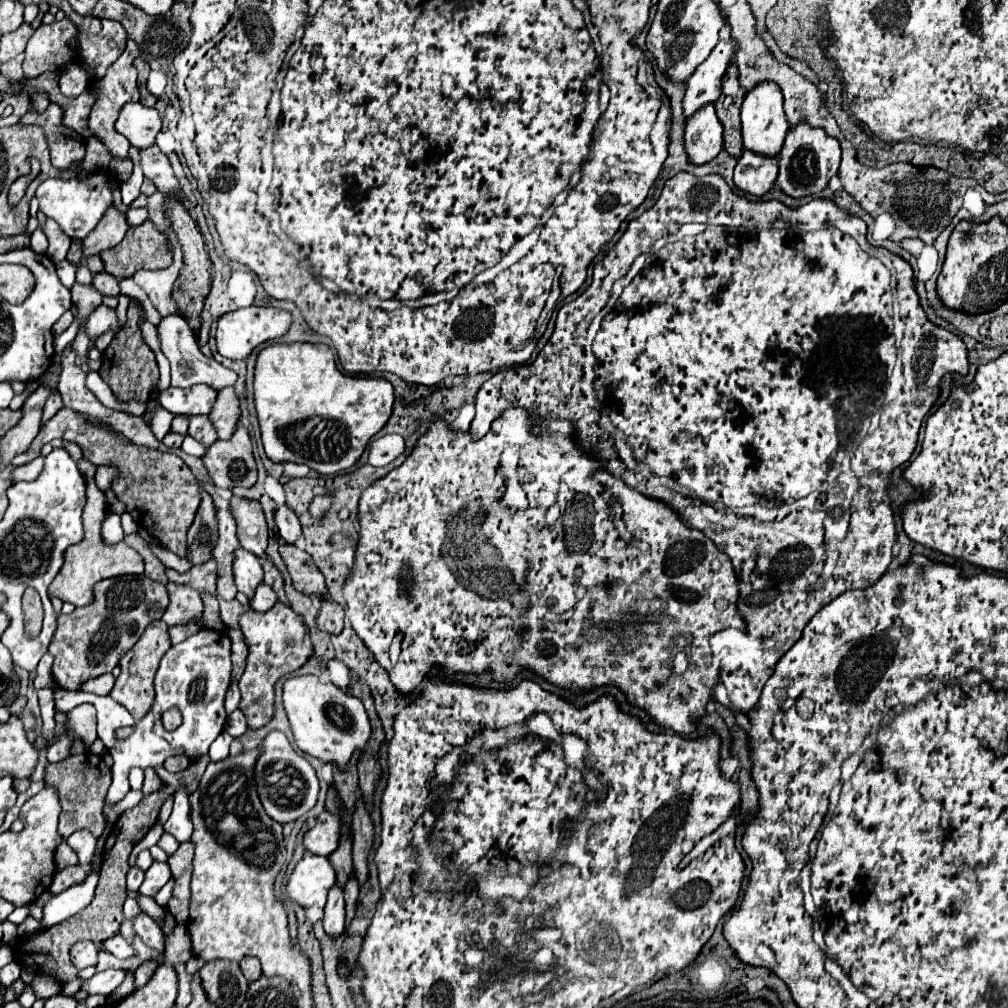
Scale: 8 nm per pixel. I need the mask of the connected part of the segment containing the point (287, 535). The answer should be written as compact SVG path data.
M278 506L276 512L274 512L274 522L278 526L278 532L280 536L288 542L288 544L294 544L300 536L300 522L294 514L292 508L288 506Z

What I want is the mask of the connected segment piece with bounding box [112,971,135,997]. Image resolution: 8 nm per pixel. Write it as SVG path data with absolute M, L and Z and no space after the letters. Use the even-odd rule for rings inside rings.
M126 971L126 977L122 984L112 993L116 996L122 997L132 992L134 987L134 973L131 971Z

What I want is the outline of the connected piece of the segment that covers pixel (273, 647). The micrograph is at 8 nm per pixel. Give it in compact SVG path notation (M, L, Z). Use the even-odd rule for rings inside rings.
M277 602L269 611L261 613L250 608L239 618L240 630L244 634L248 646L248 662L242 678L238 680L240 686L240 708L246 714L246 722L250 728L264 726L274 714L274 682L296 668L300 668L312 656L312 642L308 636L308 626L300 614L296 614L289 606ZM290 632L298 632L298 638L290 646L280 646L280 638Z

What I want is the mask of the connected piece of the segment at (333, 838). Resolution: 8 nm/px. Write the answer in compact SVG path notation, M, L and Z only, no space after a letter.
M322 812L318 816L314 828L306 830L304 848L312 854L328 856L336 850L338 838L340 838L340 818L330 812Z

